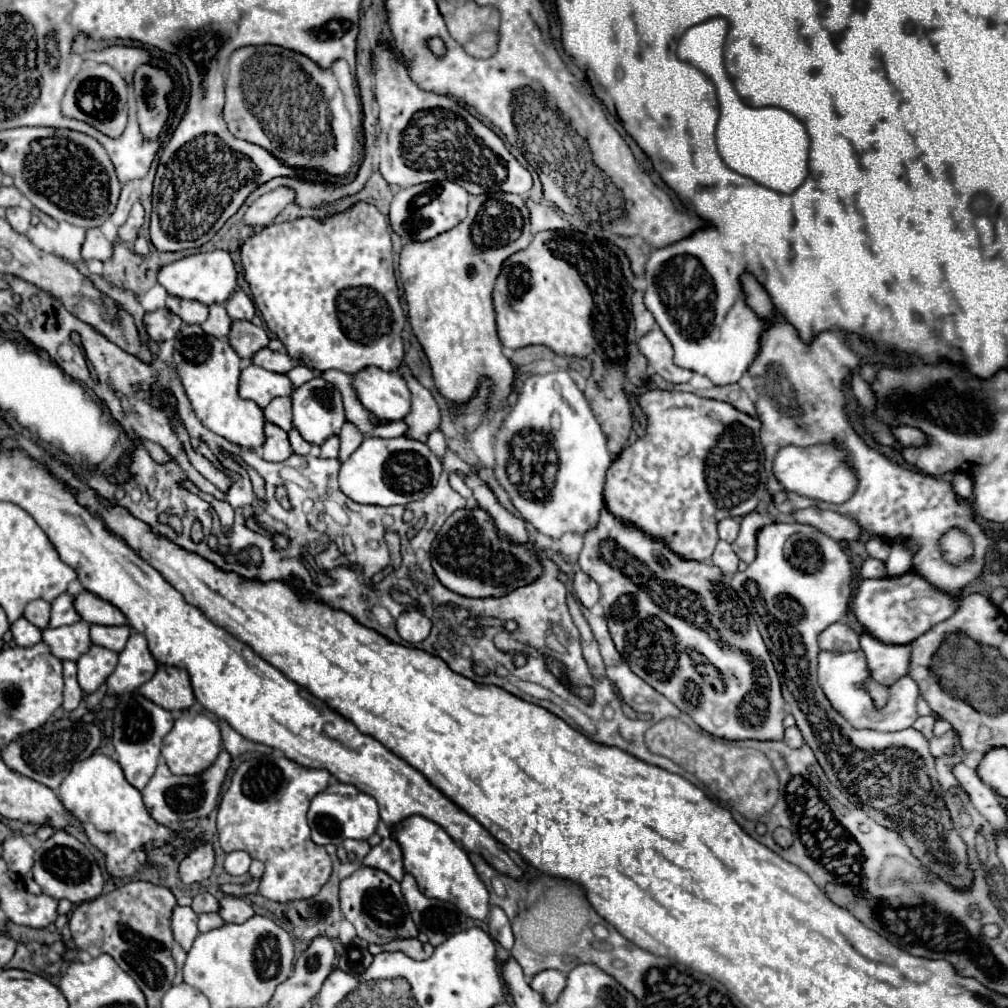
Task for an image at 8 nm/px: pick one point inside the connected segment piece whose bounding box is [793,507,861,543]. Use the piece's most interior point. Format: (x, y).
(840, 527)

